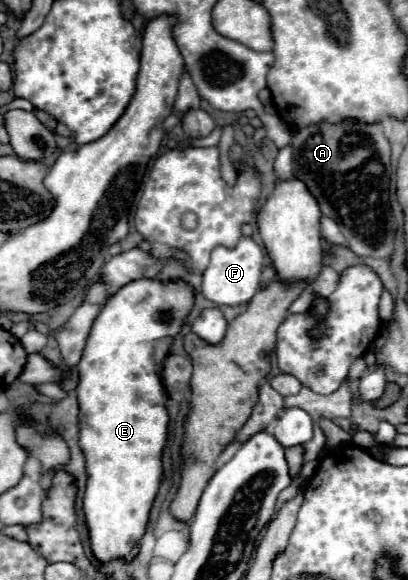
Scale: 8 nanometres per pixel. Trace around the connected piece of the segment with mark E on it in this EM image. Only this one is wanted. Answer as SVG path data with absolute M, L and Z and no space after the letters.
M140 278L122 286L96 316L86 340L86 348L76 366L80 374L80 382L76 386L76 398L80 406L78 444L86 458L88 474L82 510L88 528L88 542L98 562L124 558L146 532L148 516L164 474L162 450L168 440L168 412L164 406L166 392L154 357L166 357L169 354L172 336L180 332L192 306L194 292L184 282L158 282Z

